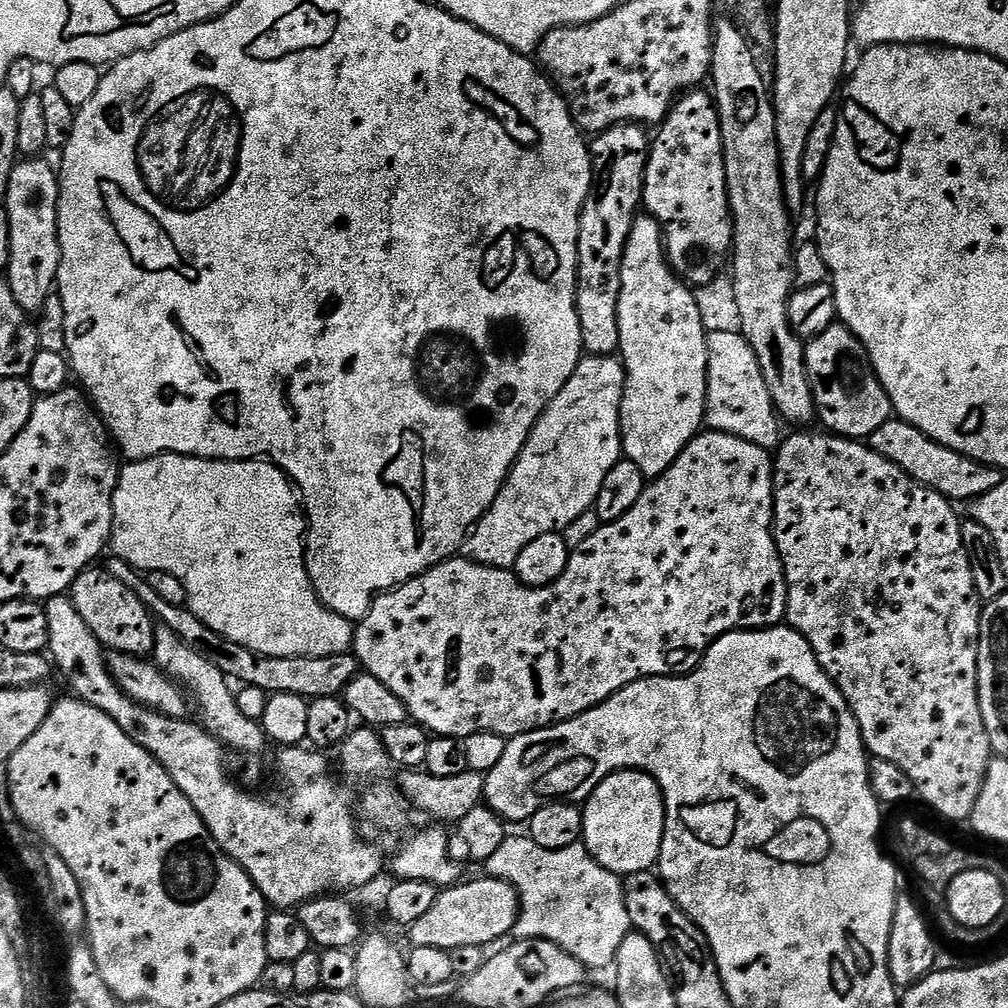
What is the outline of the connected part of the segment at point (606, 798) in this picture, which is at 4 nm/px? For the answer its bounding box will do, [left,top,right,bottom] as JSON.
[583,768,664,878]

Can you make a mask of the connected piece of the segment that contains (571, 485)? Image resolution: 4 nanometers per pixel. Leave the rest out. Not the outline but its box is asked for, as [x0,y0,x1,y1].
[462,355,623,569]

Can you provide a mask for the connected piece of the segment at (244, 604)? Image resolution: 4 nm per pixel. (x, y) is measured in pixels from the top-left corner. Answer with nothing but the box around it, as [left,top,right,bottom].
[111,454,353,658]

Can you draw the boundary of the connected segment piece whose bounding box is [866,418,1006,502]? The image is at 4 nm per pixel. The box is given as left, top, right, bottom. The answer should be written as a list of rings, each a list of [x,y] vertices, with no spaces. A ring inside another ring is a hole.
[[[899,418],[882,422],[882,426],[874,430],[874,434],[867,436],[866,443],[878,454],[882,454],[882,458],[894,462],[894,466],[898,466],[914,482],[932,488],[953,502],[959,502],[959,500],[975,502],[979,496],[985,496],[1006,478],[1001,469],[958,454],[934,442],[926,434],[922,434],[922,430],[910,426],[910,422]]]

